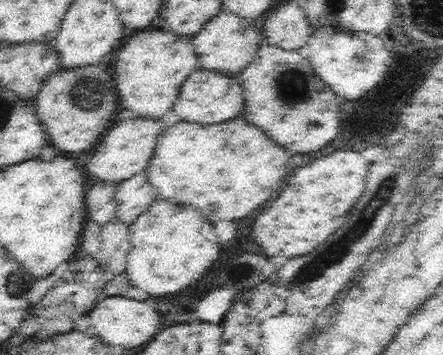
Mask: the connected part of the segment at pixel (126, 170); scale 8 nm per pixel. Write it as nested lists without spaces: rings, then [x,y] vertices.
[[[131,118],[131,120],[119,120],[115,122],[109,132],[101,138],[101,142],[95,146],[91,158],[87,160],[87,168],[85,170],[91,174],[92,178],[102,180],[113,180],[114,183],[120,183],[144,171],[149,167],[149,162],[153,158],[155,146],[157,146],[157,138],[161,136],[165,128],[165,120],[161,118]]]

